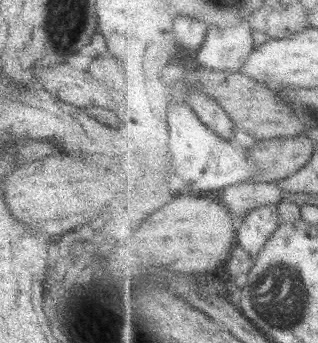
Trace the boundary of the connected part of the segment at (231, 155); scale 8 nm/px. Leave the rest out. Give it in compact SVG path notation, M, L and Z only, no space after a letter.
M178 105L170 113L170 125L172 125L172 139L174 139L174 165L176 167L188 167L192 171L192 177L186 177L186 185L194 191L217 191L222 187L251 181L259 172L259 165L249 158L249 147L234 147L230 139L218 137L190 105Z

